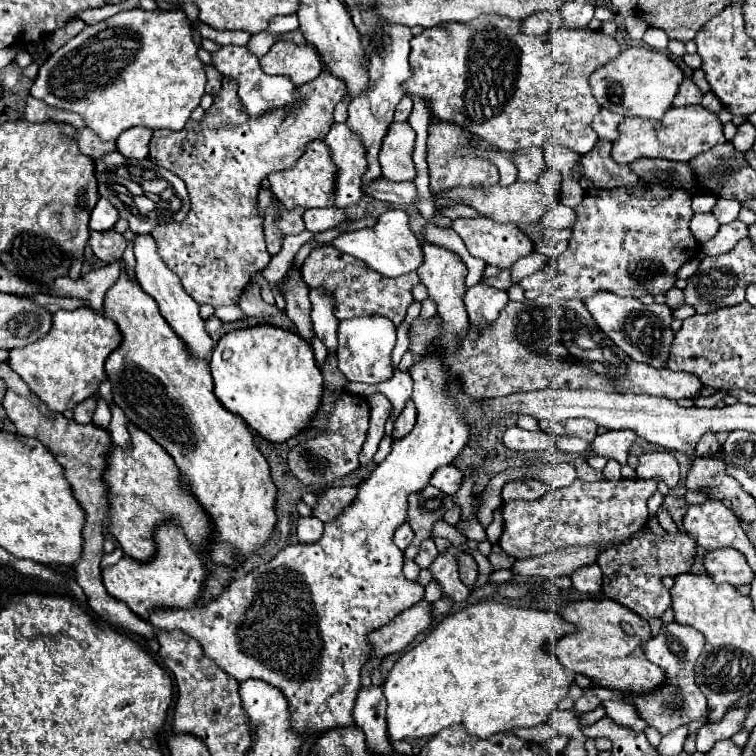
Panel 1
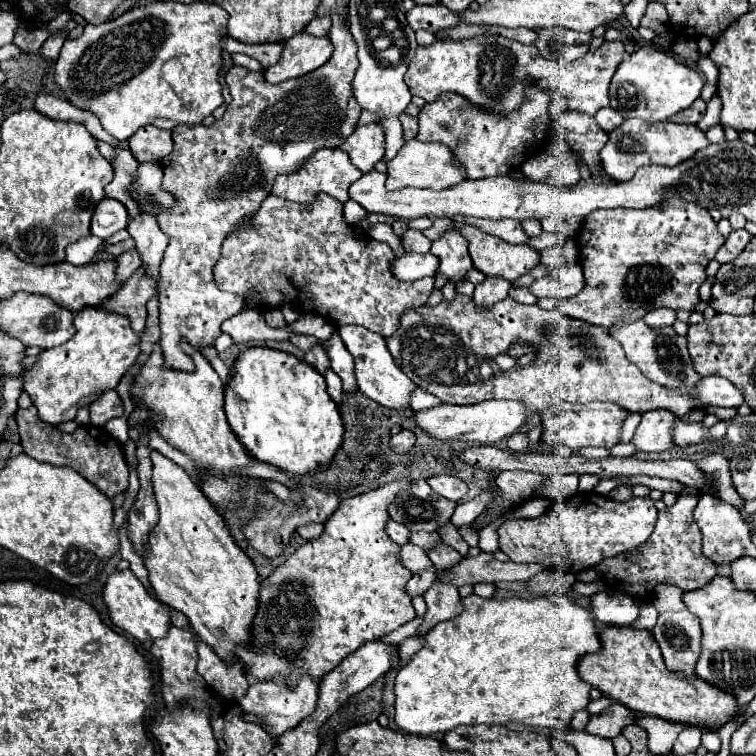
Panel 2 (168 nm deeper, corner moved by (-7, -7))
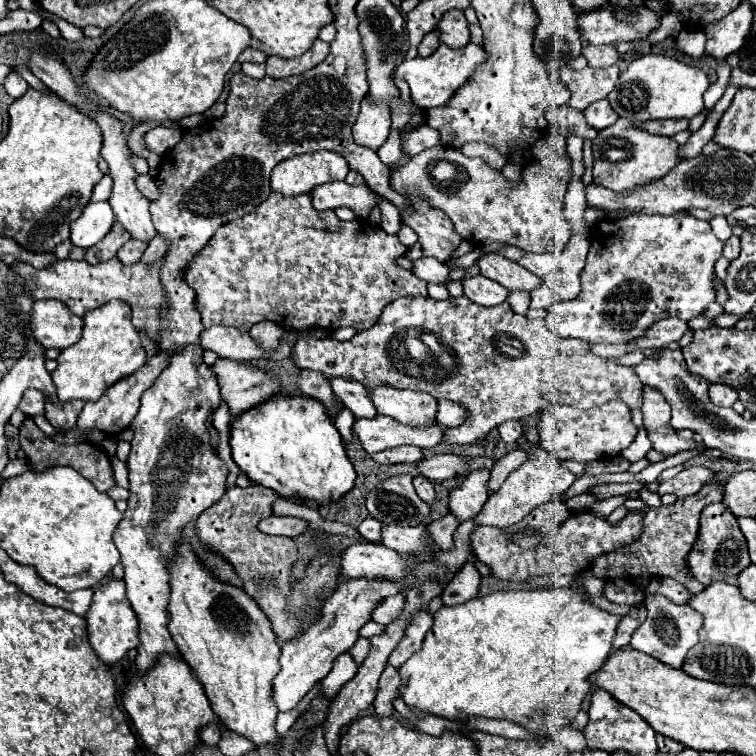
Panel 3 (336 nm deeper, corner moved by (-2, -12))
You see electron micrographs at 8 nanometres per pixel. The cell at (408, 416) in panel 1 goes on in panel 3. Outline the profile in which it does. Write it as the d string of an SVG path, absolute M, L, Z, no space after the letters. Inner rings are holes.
M397 446L371 456L377 464L399 464L399 462L415 462L423 458L423 450L417 446Z

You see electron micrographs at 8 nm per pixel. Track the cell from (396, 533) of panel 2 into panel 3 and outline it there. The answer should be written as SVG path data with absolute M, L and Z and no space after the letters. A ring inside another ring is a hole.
M365 518L361 524L359 524L359 534L371 542L381 542L381 528L383 524L379 524L379 520L375 518Z

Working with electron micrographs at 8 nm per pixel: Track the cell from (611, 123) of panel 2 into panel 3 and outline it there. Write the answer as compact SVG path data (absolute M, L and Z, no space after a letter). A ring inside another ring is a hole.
M599 100L597 104L591 104L589 108L583 110L587 122L595 128L595 130L601 130L601 128L607 128L611 124L617 122L617 114L613 112L613 108L609 108L609 102L607 100Z

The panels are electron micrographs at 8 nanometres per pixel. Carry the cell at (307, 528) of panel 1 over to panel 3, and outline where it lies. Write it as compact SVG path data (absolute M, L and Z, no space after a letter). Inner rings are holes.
M269 516L261 522L261 528L267 534L281 534L281 536L293 538L293 536L303 534L309 528L309 524L307 520L293 518L293 516Z

